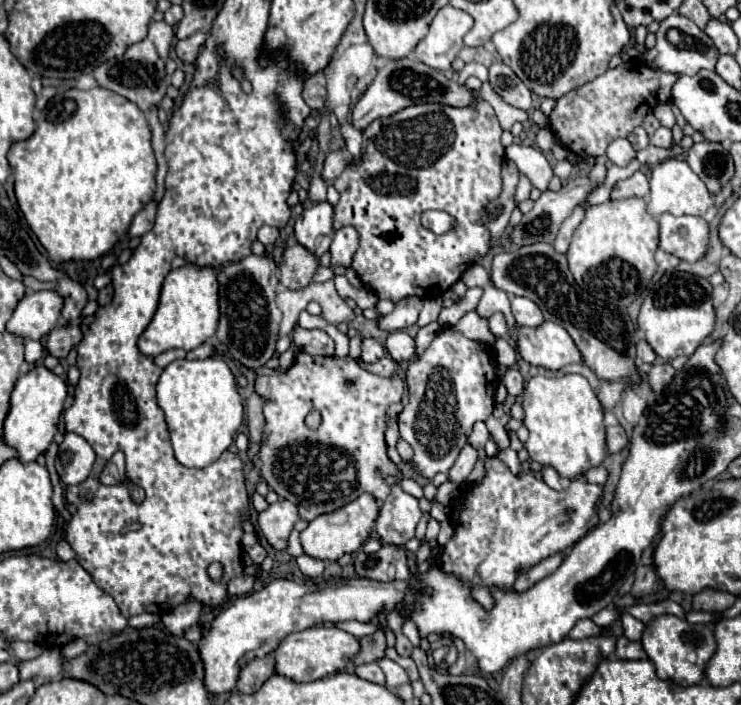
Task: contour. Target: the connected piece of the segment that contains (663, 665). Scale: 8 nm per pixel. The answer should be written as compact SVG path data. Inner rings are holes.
M659 616L643 632L641 640L649 660L657 666L657 676L661 680L673 682L677 686L701 684L705 678L705 666L717 650L713 626L711 624L689 624L677 616Z

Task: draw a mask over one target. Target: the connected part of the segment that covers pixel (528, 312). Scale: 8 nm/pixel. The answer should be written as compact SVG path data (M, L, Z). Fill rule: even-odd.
M513 298L511 300L511 310L513 310L513 316L517 320L519 326L527 326L527 328L537 328L545 322L541 310L537 304L533 304L533 300L529 298Z

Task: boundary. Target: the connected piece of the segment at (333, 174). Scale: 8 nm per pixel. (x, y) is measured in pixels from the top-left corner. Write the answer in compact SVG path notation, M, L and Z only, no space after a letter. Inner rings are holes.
M335 150L335 152L331 152L331 154L327 156L327 160L325 160L323 178L325 178L329 184L333 184L333 180L345 170L347 164L349 164L349 162L347 162L347 154L345 154L343 150Z

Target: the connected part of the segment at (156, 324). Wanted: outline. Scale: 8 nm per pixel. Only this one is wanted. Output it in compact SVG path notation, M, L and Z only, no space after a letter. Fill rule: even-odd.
M185 264L171 270L165 278L159 308L139 338L139 350L145 356L157 356L171 348L193 350L215 336L219 324L219 282L217 270L211 266Z

